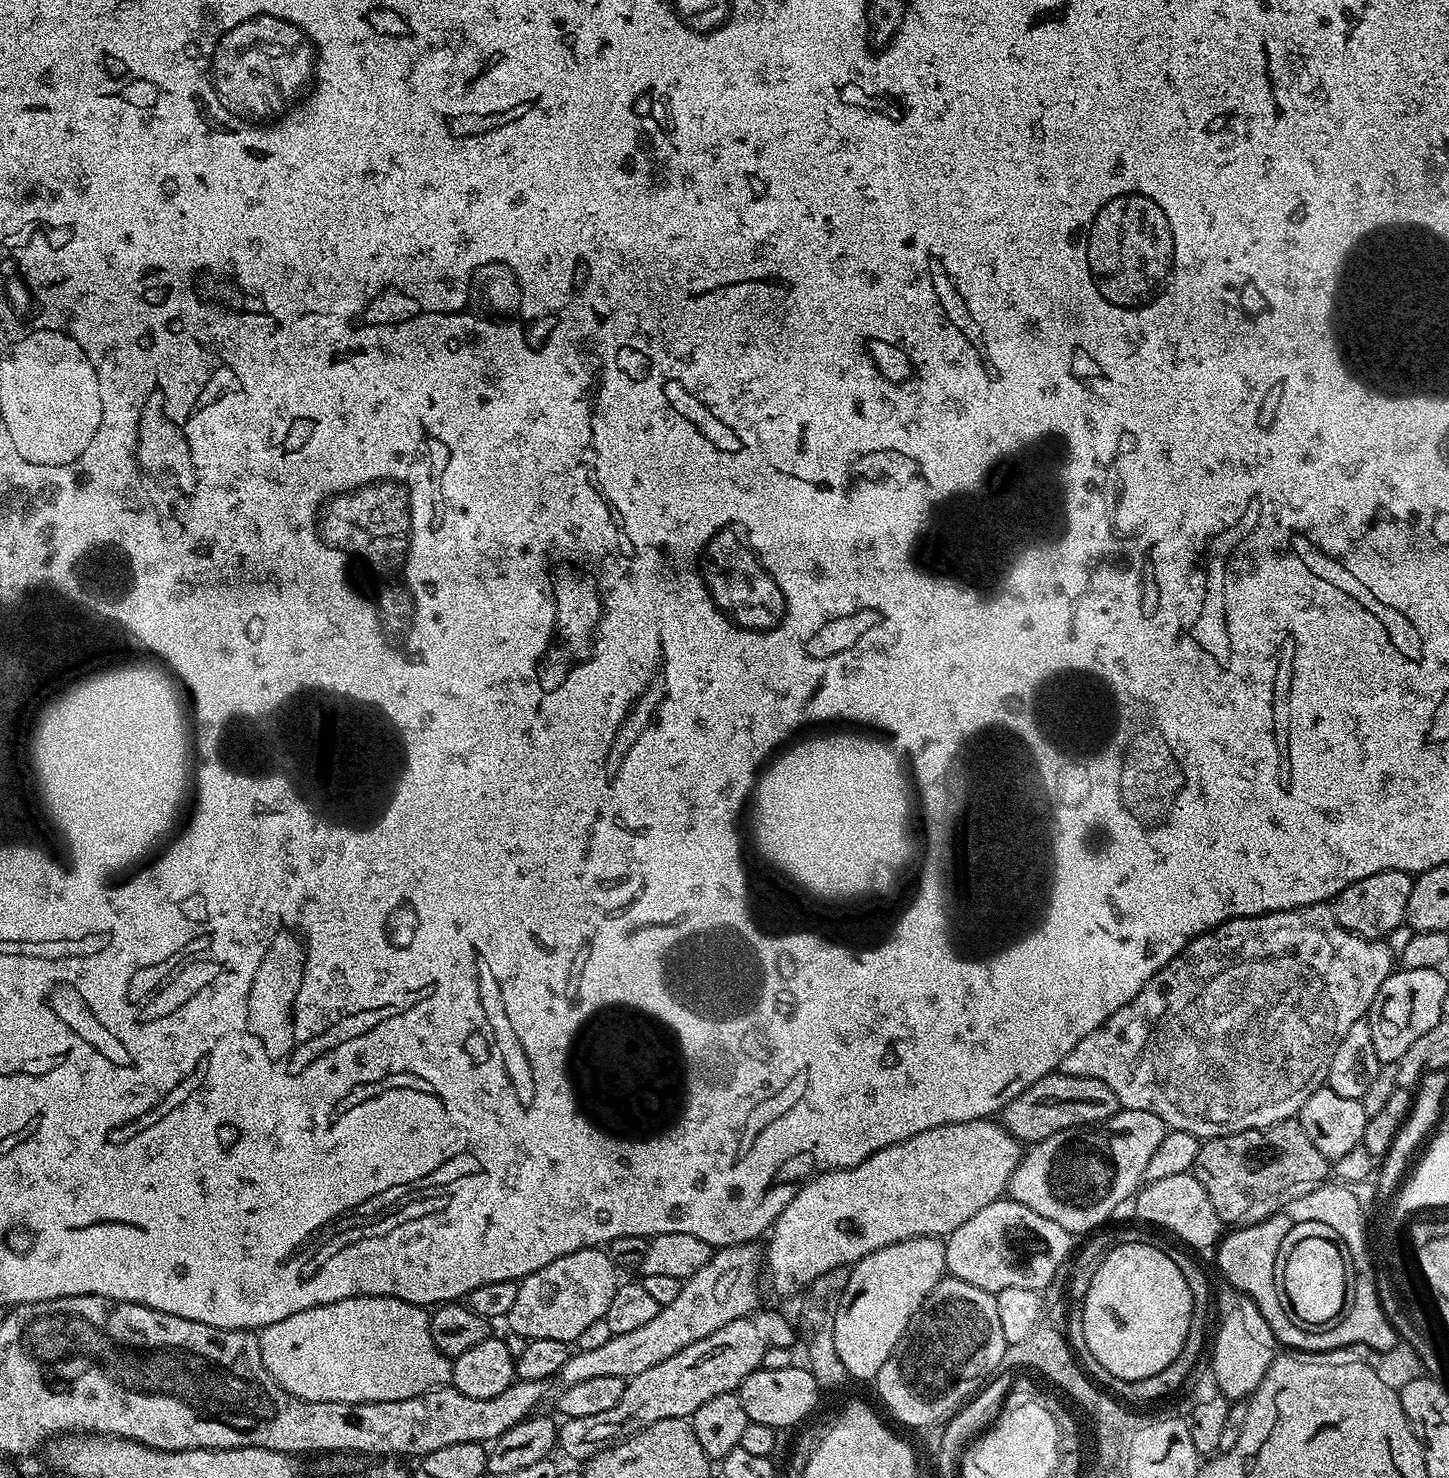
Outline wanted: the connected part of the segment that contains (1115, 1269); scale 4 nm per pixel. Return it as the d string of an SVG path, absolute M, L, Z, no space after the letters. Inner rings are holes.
M1132 1244L1132 1248L1111 1248L1112 1256L1102 1258L1104 1268L1100 1268L1100 1272L1094 1270L1096 1280L1090 1282L1088 1312L1082 1314L1084 1332L1088 1332L1090 1351L1096 1352L1100 1365L1110 1370L1114 1378L1145 1380L1158 1374L1158 1370L1166 1370L1166 1366L1178 1358L1190 1330L1191 1290L1184 1288L1184 1280L1180 1280L1176 1266L1160 1256L1160 1248L1152 1252L1155 1246L1140 1248L1140 1244Z

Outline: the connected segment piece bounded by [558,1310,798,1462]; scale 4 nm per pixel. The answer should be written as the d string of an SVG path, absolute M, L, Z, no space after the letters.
M749 1312L722 1330L714 1330L706 1338L678 1350L674 1358L642 1370L642 1374L631 1377L618 1398L618 1406L606 1410L606 1414L594 1414L590 1418L565 1419L558 1428L558 1448L572 1460L586 1462L600 1453L601 1446L611 1446L643 1428L649 1428L662 1418L691 1418L698 1406L718 1398L718 1394L736 1392L740 1383L755 1368L763 1365L766 1350L771 1348L792 1348L798 1340L793 1321L788 1321L780 1312Z

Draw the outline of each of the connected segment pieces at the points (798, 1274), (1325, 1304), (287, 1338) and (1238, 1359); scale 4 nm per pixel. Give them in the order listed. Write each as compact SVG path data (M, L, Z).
M985 1118L922 1130L922 1134L914 1134L914 1138L870 1154L858 1166L821 1172L797 1187L794 1198L772 1225L767 1237L768 1248L766 1244L767 1275L768 1272L772 1275L774 1287L784 1292L796 1292L800 1288L800 1292L828 1270L856 1264L874 1250L912 1240L915 1236L946 1238L958 1230L962 1222L978 1214L982 1206L990 1206L990 1202L1007 1193L1021 1155L1021 1141L1003 1124Z
M1320 1224L1296 1228L1284 1240L1276 1280L1280 1280L1280 1300L1284 1300L1284 1308L1288 1308L1288 1316L1296 1324L1304 1324L1304 1328L1312 1328L1312 1324L1328 1325L1340 1313L1340 1296L1344 1296L1344 1272L1340 1272L1340 1256L1336 1256L1332 1232L1320 1228Z
M351 1296L342 1302L330 1302L322 1306L314 1306L310 1310L302 1310L298 1314L290 1314L290 1318L282 1318L282 1322L274 1322L270 1326L259 1329L260 1353L266 1370L274 1378L276 1385L286 1390L291 1396L300 1400L313 1400L314 1402L394 1402L421 1396L423 1392L447 1385L452 1378L452 1360L444 1356L434 1346L434 1338L430 1338L429 1313L419 1304L402 1302L398 1298L389 1296Z
M1247 1298L1241 1299L1241 1304L1236 1304L1224 1316L1224 1321L1220 1324L1220 1329L1216 1332L1216 1341L1211 1341L1210 1352L1212 1348L1212 1376L1216 1379L1219 1395L1225 1396L1230 1402L1237 1400L1248 1400L1252 1393L1266 1378L1266 1370L1270 1370L1272 1361L1278 1355L1278 1341L1276 1336L1270 1330L1266 1318L1258 1310L1258 1306Z

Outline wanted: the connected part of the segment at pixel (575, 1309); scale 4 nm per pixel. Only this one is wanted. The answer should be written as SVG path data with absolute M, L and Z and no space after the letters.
M603 1247L583 1248L574 1254L566 1254L550 1266L542 1266L542 1270L534 1270L534 1274L525 1276L519 1281L520 1289L514 1306L510 1306L506 1317L507 1326L511 1331L522 1334L525 1340L538 1338L554 1338L565 1342L576 1342L579 1334L599 1319L604 1318L606 1310L610 1310L610 1302L614 1298L618 1287L618 1269L612 1263L607 1251Z

